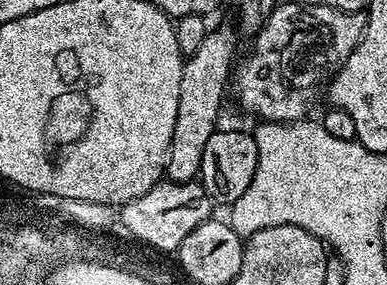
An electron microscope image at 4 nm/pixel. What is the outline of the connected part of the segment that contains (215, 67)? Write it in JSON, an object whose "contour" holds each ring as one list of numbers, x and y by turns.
{"contour":[[212,26,205,41,201,41,197,53,186,56,181,73,181,93,177,101,177,121,167,150,165,168,166,178,172,183,189,183,198,176,205,145,220,126,219,110,223,107,223,90,226,87,228,90,233,75,233,60,236,58,237,31,234,26,231,27]]}

